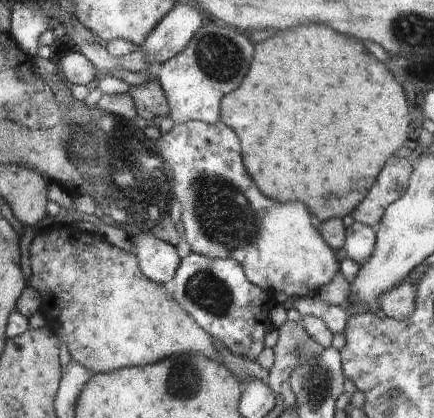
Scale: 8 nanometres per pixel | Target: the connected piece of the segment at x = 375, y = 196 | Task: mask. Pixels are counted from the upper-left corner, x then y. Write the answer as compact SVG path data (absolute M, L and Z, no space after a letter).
M392 155L381 171L382 176L377 176L378 184L373 184L374 192L365 196L366 204L362 204L358 212L352 212L356 222L373 228L380 222L386 207L406 192L413 167L406 159Z

